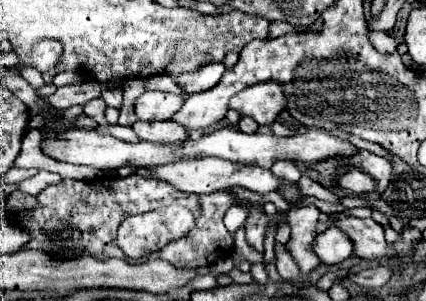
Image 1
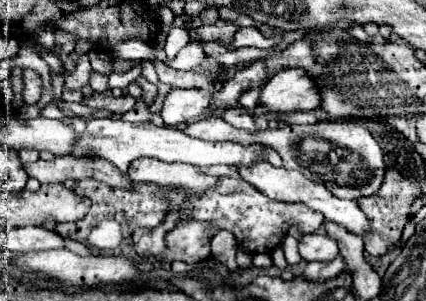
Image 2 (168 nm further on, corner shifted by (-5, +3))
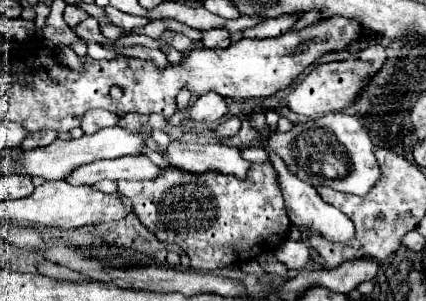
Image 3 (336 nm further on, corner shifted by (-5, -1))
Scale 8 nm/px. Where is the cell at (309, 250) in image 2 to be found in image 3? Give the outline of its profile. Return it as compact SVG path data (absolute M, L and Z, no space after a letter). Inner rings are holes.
M282 241L276 251L276 259L286 265L286 269L304 269L306 263L310 261L310 249L306 243L296 243L296 241Z

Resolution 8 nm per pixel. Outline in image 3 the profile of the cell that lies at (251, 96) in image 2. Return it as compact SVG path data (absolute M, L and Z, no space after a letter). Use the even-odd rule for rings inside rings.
M210 29L210 31L202 31L202 41L203 45L206 47L226 47L230 45L230 31L226 29Z

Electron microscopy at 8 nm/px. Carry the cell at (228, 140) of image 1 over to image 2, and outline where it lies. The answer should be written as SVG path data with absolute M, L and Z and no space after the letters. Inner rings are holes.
M90 119L86 131L80 135L82 147L98 147L98 157L114 163L122 175L128 175L130 161L138 157L156 157L166 163L192 163L200 167L210 165L236 165L236 167L250 167L258 161L264 161L262 155L268 149L266 145L252 143L240 145L236 141L202 141L184 135L178 127L156 127L150 121L144 123L126 123L126 121L112 121L112 119Z

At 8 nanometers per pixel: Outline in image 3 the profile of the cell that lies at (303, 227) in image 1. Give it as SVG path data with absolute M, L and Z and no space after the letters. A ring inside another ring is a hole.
M252 163L250 171L244 179L234 175L224 175L218 171L206 173L190 173L176 167L162 169L156 179L144 181L118 181L118 193L130 199L134 207L134 215L142 221L142 225L156 235L162 243L176 243L188 257L190 267L196 271L210 271L216 267L228 267L240 263L244 257L254 257L266 251L274 251L278 243L288 237L290 221L286 215L282 191L276 183L276 175L272 163Z

